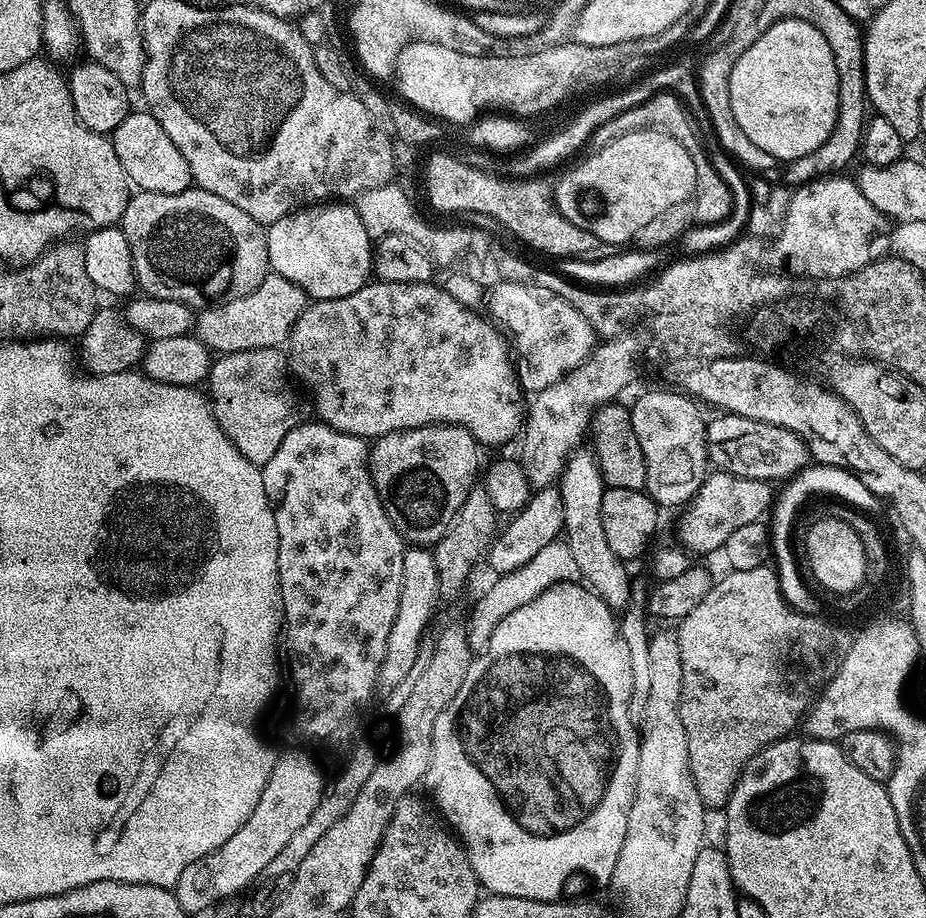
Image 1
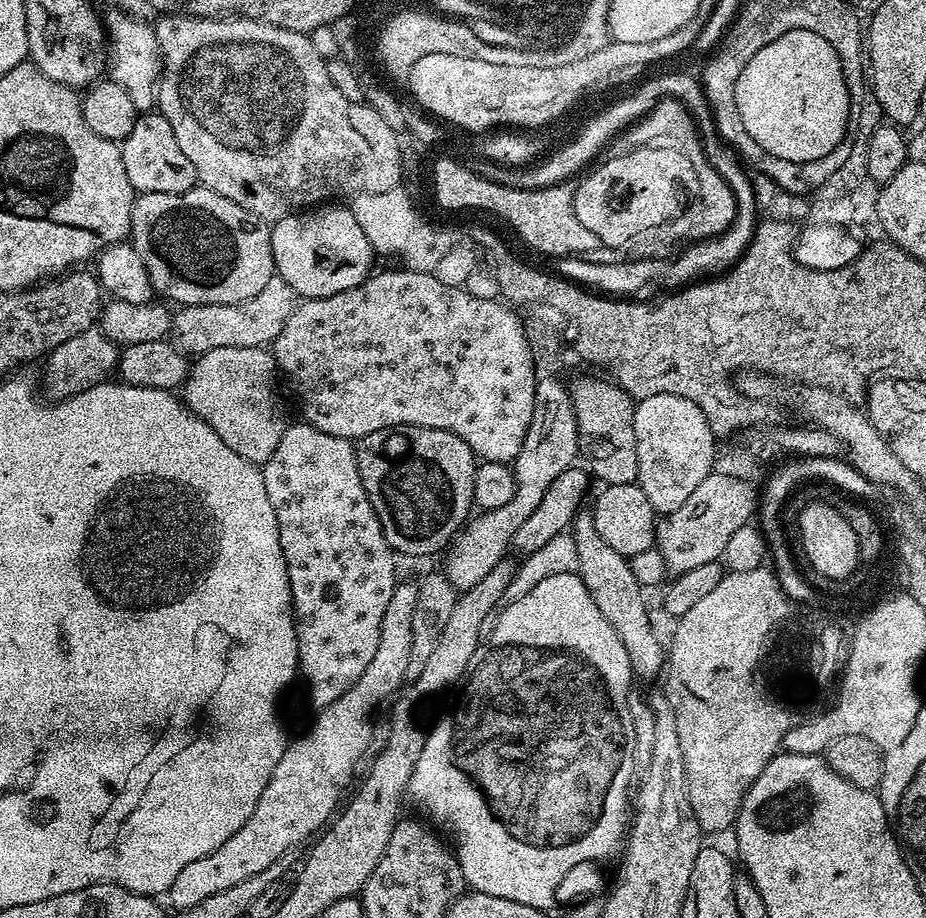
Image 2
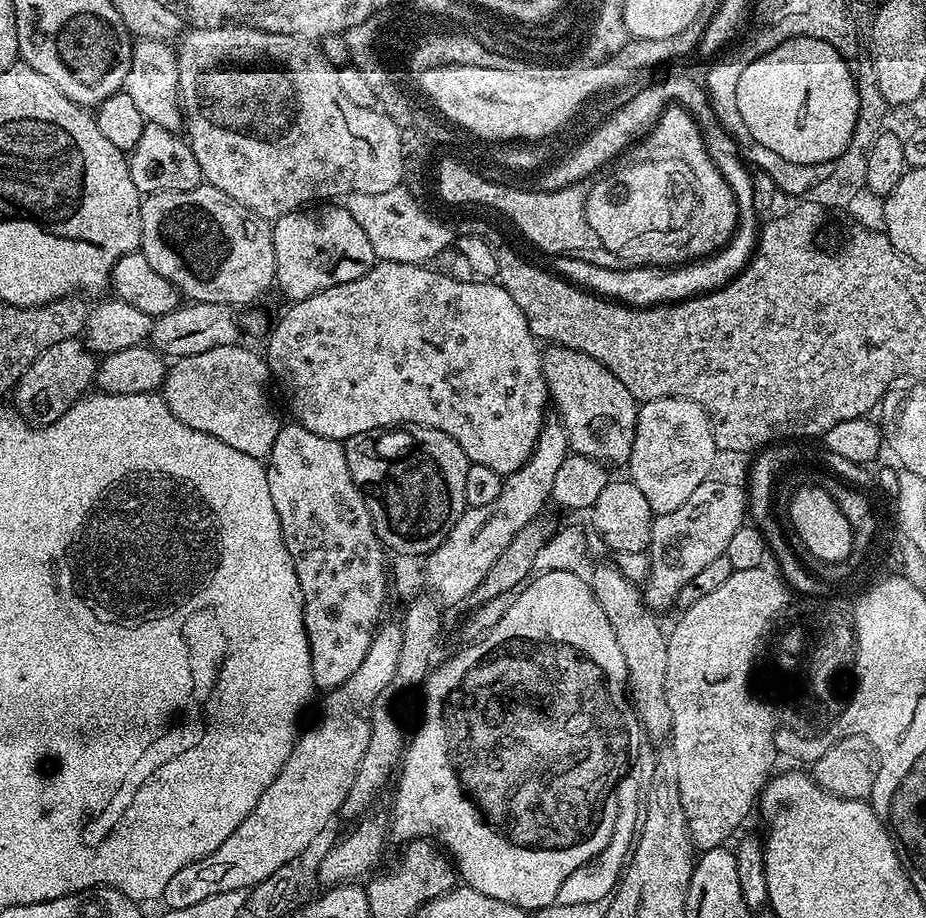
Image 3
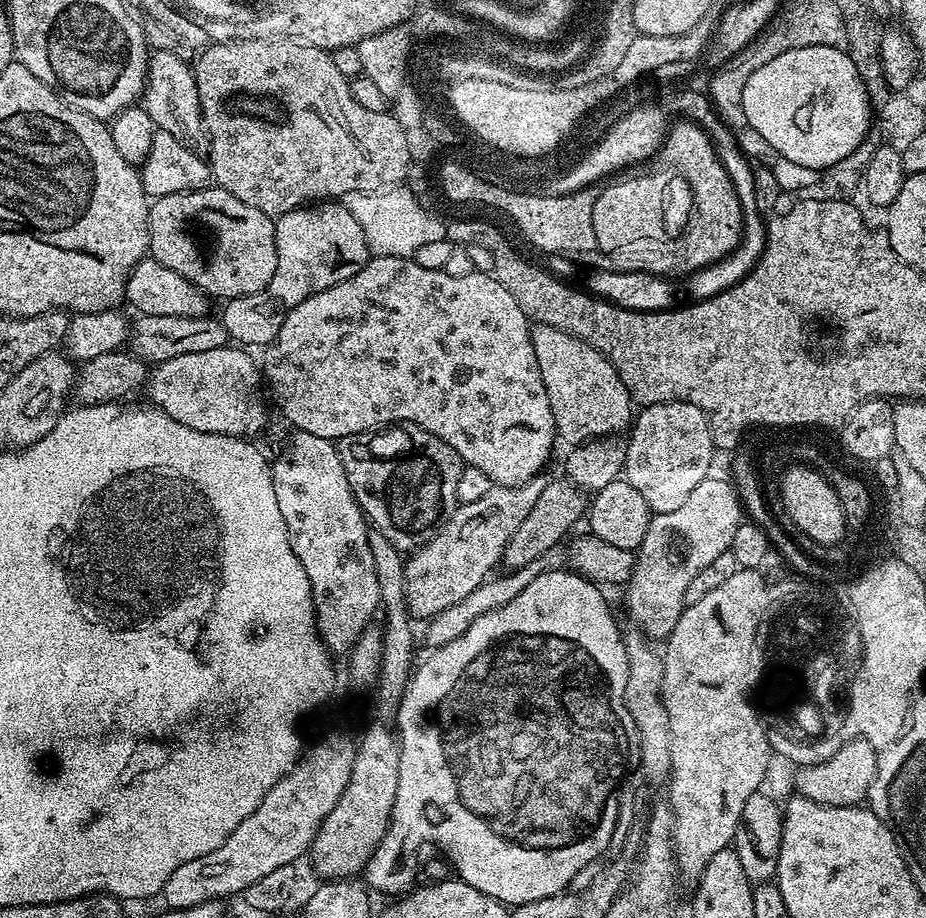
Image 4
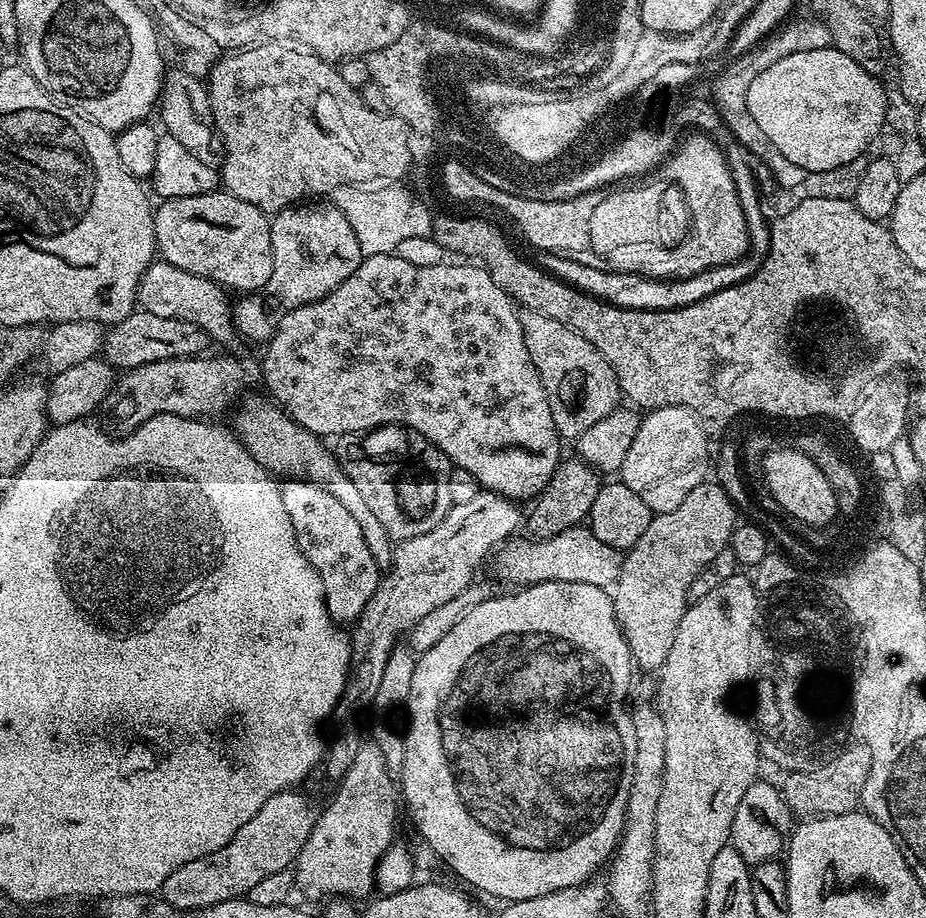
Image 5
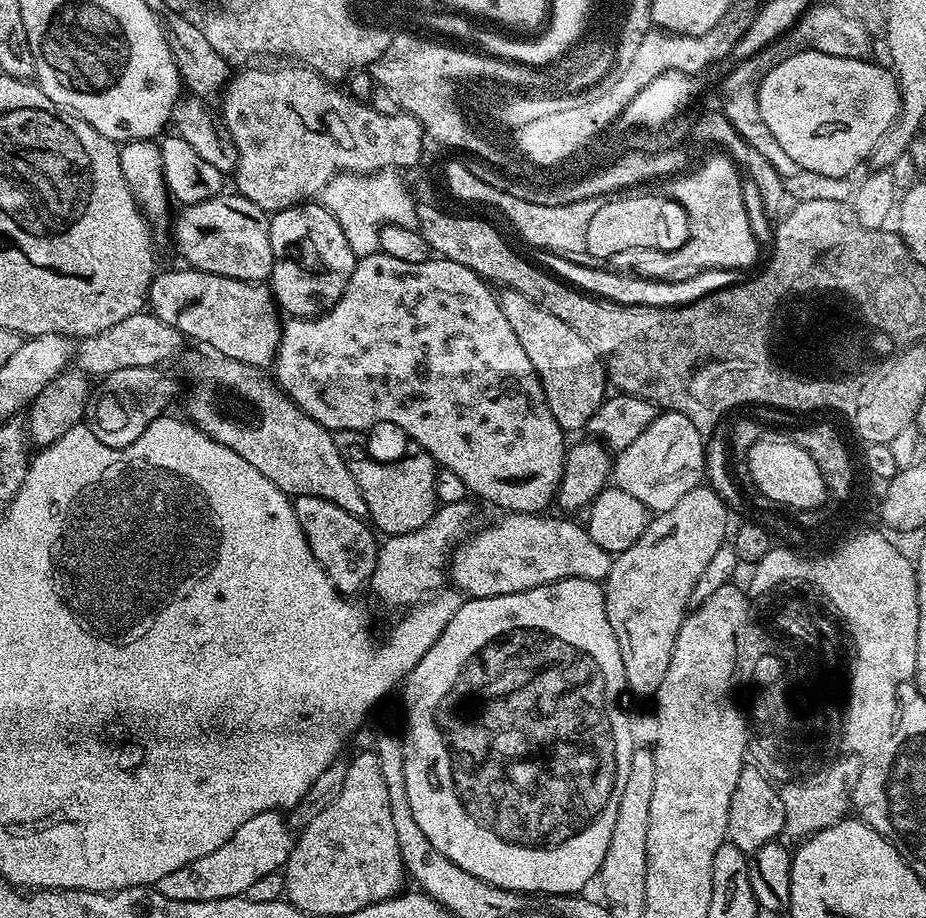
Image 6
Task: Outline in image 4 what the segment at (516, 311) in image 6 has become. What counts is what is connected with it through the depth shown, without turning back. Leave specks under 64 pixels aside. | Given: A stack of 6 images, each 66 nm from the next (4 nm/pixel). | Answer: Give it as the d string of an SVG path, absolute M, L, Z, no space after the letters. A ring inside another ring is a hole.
M533 323L531 330L534 358L538 358L538 370L542 370L542 382L550 398L556 434L561 441L565 440L568 446L585 444L587 440L620 434L624 427L625 431L633 423L632 396L618 370L614 370L605 356L585 340L554 326Z

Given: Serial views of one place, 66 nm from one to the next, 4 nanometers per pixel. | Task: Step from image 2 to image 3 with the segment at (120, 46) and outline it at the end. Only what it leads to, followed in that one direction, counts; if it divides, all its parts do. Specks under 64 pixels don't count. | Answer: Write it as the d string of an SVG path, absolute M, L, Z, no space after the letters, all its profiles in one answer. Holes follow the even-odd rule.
M140 38L133 43L130 70L126 74L123 91L130 94L130 98L138 106L142 118L149 124L157 124L166 130L179 133L182 128L182 109L180 107L180 88L178 86L178 64L176 62L176 48L167 40L153 40Z

